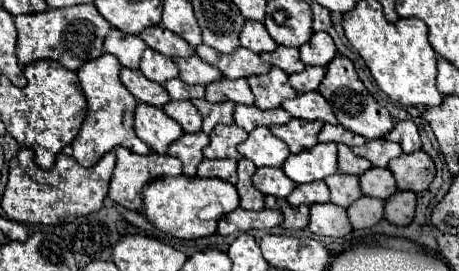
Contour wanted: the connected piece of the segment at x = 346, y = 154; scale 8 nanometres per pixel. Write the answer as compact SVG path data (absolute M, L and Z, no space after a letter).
M337 144L337 146L339 146L339 170L343 174L361 176L363 172L367 172L371 168L369 160L361 158L361 156L355 156L349 146L345 146L345 144Z

